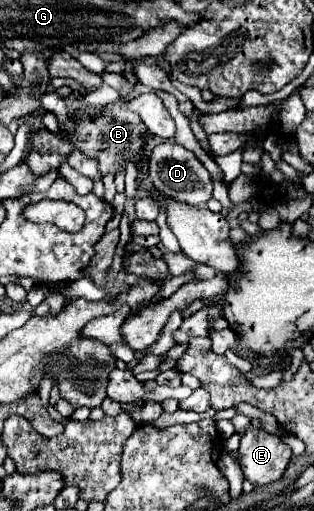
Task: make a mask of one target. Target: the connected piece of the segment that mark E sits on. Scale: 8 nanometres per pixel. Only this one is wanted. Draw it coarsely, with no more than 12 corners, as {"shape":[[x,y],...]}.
{"shape":[[247,429],[237,455],[261,487],[283,477],[291,449],[265,429]]}

